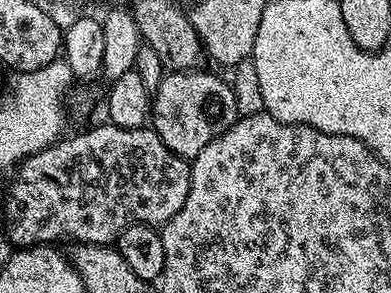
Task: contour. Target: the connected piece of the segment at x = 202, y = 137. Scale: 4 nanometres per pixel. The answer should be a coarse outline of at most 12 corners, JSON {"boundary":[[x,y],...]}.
{"boundary":[[170,71],[154,132],[192,159],[240,116],[222,77]]}

